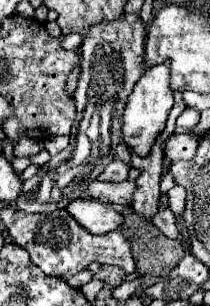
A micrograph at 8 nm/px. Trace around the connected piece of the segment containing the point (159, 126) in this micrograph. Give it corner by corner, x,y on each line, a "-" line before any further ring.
166,60
154,68
148,68
134,86
132,94
128,96
128,104
122,118
122,142
128,146
130,152
142,158
150,154
152,142
156,142
156,134
162,134
166,128
172,104
174,104
174,94
170,90
170,62

